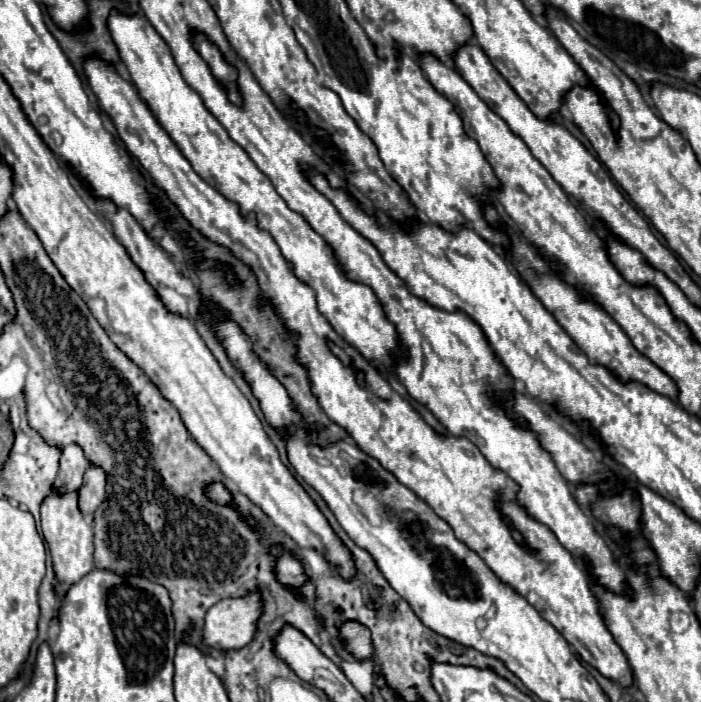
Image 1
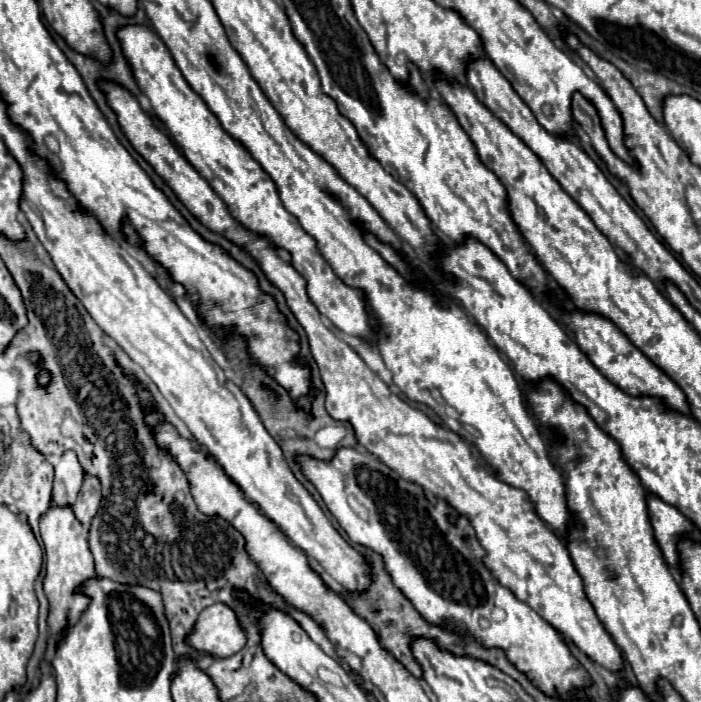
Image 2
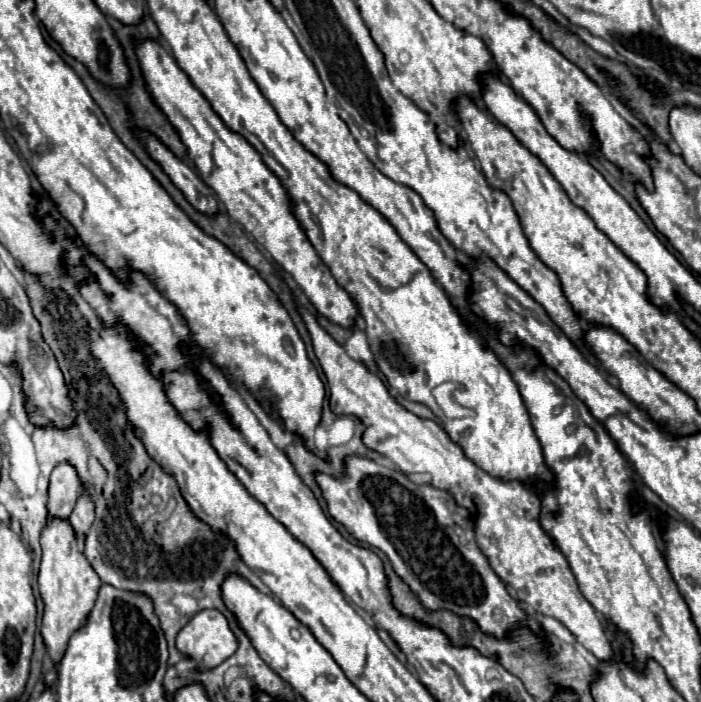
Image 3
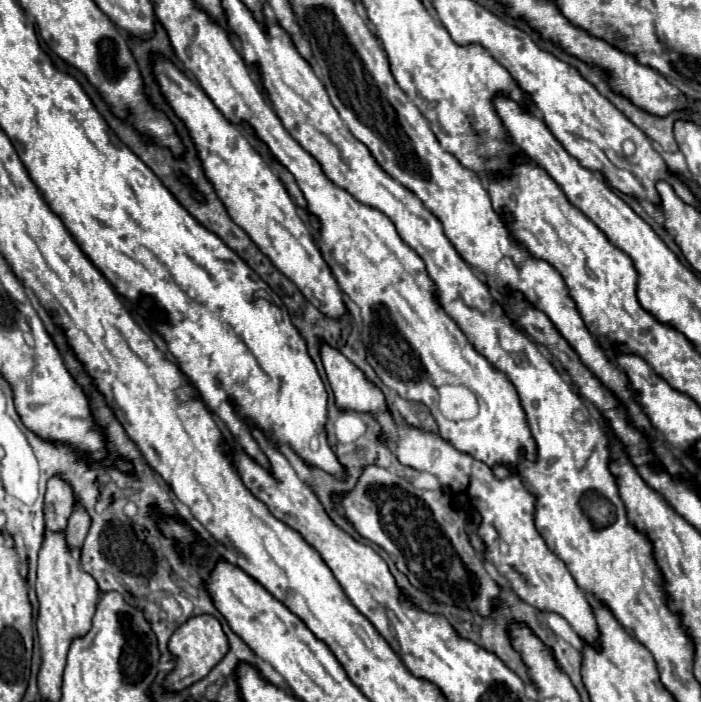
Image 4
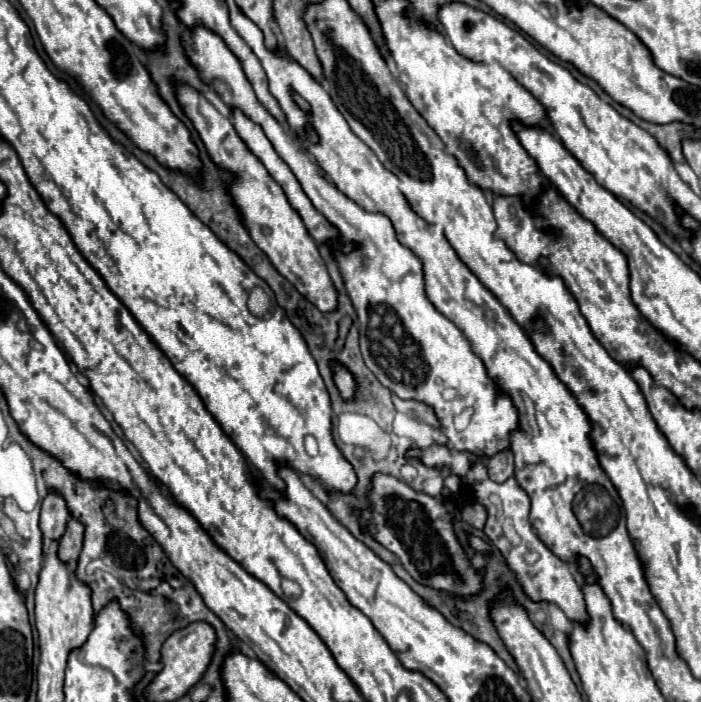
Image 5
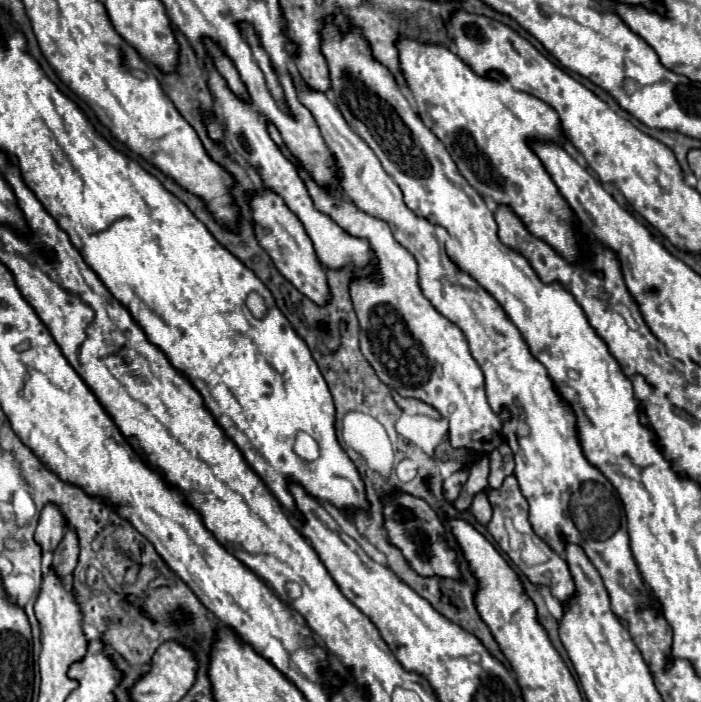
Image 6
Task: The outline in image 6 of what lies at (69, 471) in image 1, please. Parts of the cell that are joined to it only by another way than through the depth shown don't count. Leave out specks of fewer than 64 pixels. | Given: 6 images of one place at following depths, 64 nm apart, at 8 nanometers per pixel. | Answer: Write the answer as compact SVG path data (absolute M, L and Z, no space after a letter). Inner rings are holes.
M48 504L48 506L40 512L38 528L36 528L36 532L34 532L36 544L42 548L42 552L52 552L52 550L56 550L56 546L60 544L64 532L66 532L66 522L64 522L58 506Z

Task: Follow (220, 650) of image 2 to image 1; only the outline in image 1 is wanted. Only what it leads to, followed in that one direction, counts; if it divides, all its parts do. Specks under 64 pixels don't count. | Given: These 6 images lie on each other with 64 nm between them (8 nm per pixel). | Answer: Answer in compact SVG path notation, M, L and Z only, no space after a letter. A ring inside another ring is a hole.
M248 594L246 598L238 600L220 600L204 616L202 642L222 652L244 648L256 632L256 620L260 612L262 606L258 594Z

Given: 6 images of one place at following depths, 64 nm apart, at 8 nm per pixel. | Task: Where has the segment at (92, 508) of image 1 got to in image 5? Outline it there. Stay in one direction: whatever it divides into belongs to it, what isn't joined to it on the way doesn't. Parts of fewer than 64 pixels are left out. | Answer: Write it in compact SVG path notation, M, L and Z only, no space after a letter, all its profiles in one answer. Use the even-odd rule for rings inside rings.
M70 518L66 532L58 542L58 556L70 568L76 566L76 562L78 562L78 556L82 550L82 540L84 540L84 526L78 520Z

